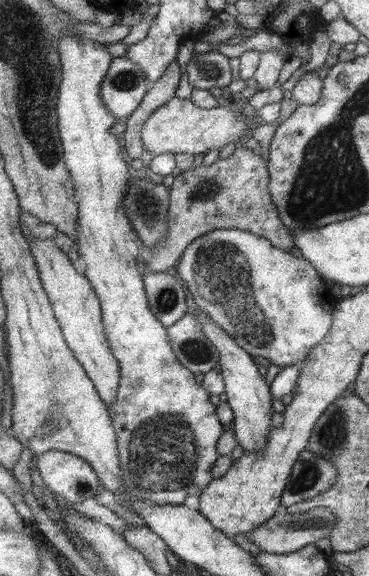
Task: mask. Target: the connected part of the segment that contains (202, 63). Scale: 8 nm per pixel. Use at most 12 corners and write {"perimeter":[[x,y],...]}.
{"perimeter":[[218,52],[193,53],[187,61],[192,90],[220,94],[236,77]]}

